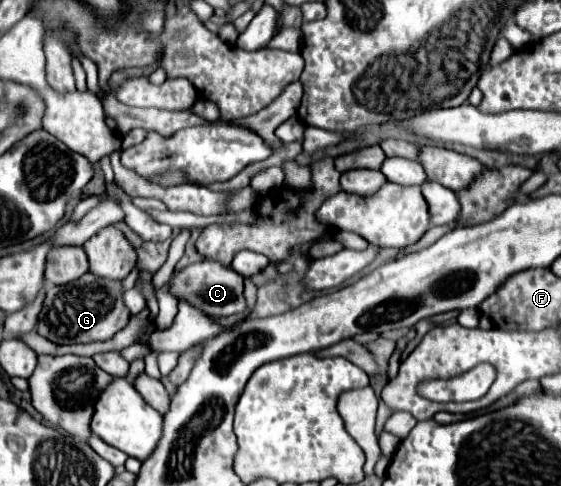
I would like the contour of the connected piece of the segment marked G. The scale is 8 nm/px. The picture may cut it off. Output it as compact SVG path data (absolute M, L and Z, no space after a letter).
M91 273L83 275L75 283L49 287L43 309L39 313L37 333L57 345L107 341L121 331L131 317L131 311L123 303L123 285L115 279L99 279Z

